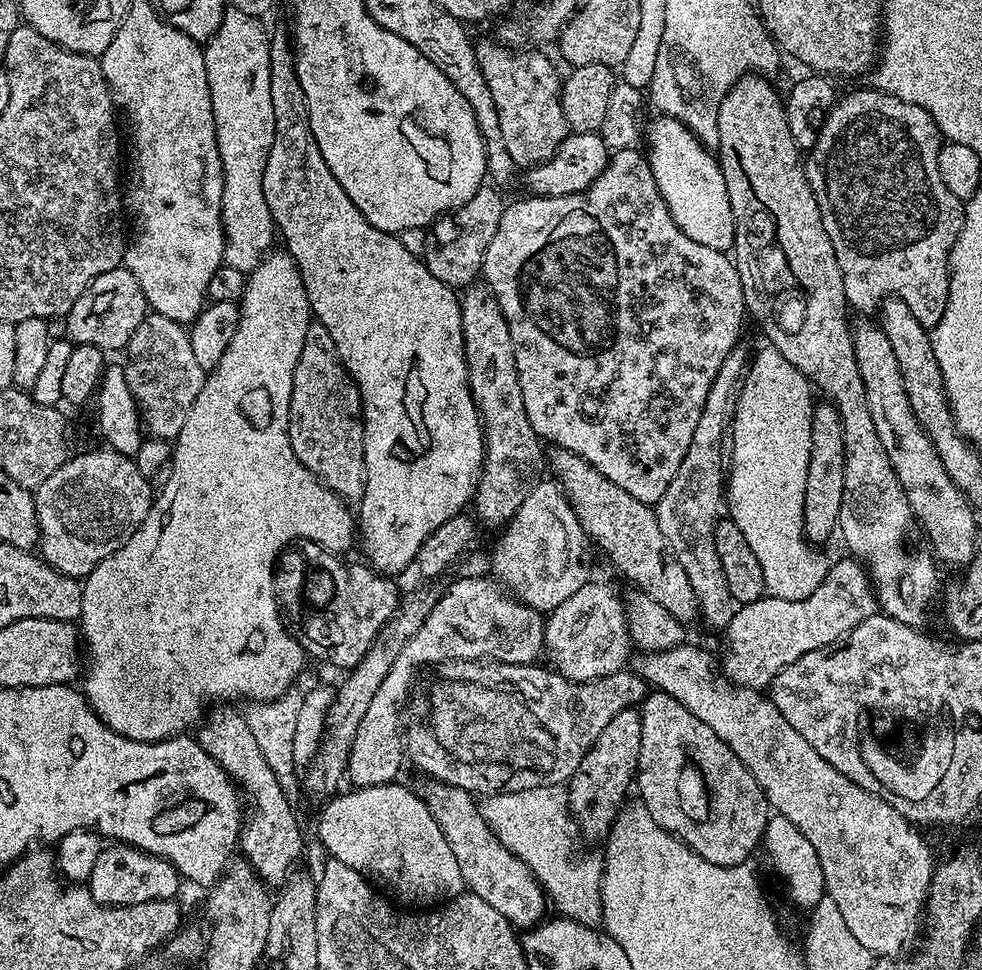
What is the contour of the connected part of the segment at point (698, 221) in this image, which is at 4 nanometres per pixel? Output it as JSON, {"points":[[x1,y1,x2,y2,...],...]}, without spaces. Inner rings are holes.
{"points":[[668,118,663,122,661,136,653,142,650,151,654,182,686,238,694,238,694,242,702,242,710,250,727,253,736,242,736,223,719,163,702,152,703,147,679,121]]}

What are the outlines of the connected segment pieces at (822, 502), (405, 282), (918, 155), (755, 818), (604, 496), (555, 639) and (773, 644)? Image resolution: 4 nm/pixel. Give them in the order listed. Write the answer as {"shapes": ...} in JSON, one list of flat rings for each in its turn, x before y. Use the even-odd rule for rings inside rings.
{"shapes":[[[820,402,812,409,812,449,806,470,806,490,802,518,804,519,804,539,809,545,824,544,837,531,840,511,846,507,842,498,844,489,844,443,841,422,836,408,827,402]],[[278,112,274,116,276,123,276,133,274,142,268,151,266,158,266,170,262,174,262,194,266,200,266,206,272,215,273,225,284,235,284,244,288,247,287,255,296,264,296,269,300,271,300,277,304,283,304,293,308,296,309,309,314,310,315,319,326,330,330,330,330,338,334,338,334,346,338,346,338,354,344,359,346,370,350,378,358,386,360,391,360,404,364,408,364,457,366,458,366,482,364,483,364,494,358,501,358,507,364,511,364,516,368,519,368,536,376,543,376,548,384,552,389,548,396,552,400,544,404,548,411,549,418,546,434,530,447,520,461,515,464,508,473,503,476,495,476,488,480,485,480,475,484,471,484,425,480,423,480,411,476,408,476,403,472,397,472,391,468,385,468,363,464,357,464,339,462,338,462,300,453,289,447,288,430,270,424,265,423,259,416,256,403,244,399,235,383,232,370,222,350,202,346,190,330,174,330,166,322,158,318,146,314,142,312,133,308,130,308,123,291,123,295,117,292,112]],[[879,90,868,92,852,92,849,96,841,95,838,103,820,128,818,142,807,153,804,160,804,173,808,176,808,184,816,196,818,208,821,211,822,224,830,243,834,248,834,255,838,258,838,266,842,270,844,293,848,299,849,309,856,312,872,312,879,309,889,298,905,304,924,329,932,330,942,318,948,305,948,290,950,283,950,261,952,251,960,238,960,231,964,226,964,204,950,190,946,190,946,182,942,182,942,174,938,174,938,156,942,137,940,127,927,109,910,102,902,102,902,98]],[[657,689,645,691,640,706,642,722,642,744,639,747,636,778,648,776,648,782,662,782,674,790,674,818,672,826,662,826,672,836,678,837,692,852,712,865,734,868,749,861,748,857,759,847,764,837,765,827,771,815,771,808,765,792,754,781,751,769,734,754,721,736,714,733,708,724,702,722,682,701]],[[557,447,551,451,555,479,564,485,584,531,612,559,613,566,640,587,643,595,654,598,658,606,670,610,674,620,688,626,698,615,695,590,690,586,690,578,686,578,686,570,682,570,682,562,678,562,670,543,659,530,655,511,649,505,638,502,638,498,626,494,622,486,614,486,610,478,603,476,578,454]],[[593,579,582,590,570,594,547,617,544,626,544,646,556,660,560,660,559,671,571,681,598,679,625,671,624,640,629,635,626,600,616,593,612,584,603,584],[552,616,552,617,551,617]],[[849,557,846,558,827,569,823,579,806,599,788,600,766,594,752,603,737,607,733,611,731,619,728,620,724,628,730,648,728,657,724,660,727,665,724,674,732,683,757,690,767,689,786,665,792,665,810,650,836,643,866,618,875,615,875,593,871,591,867,577,861,571,860,573,856,572,857,565],[740,666,743,666,740,672,736,672,736,668]]]}

